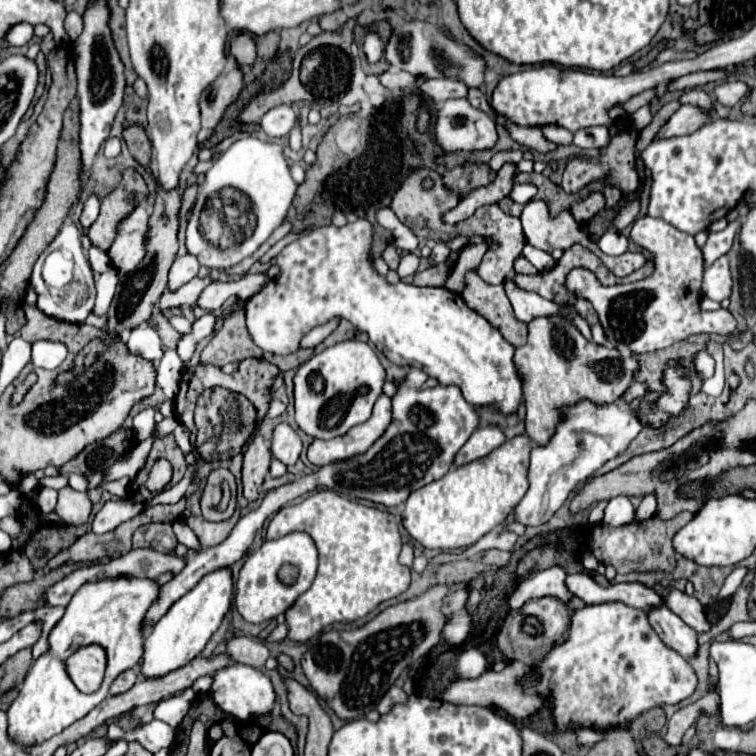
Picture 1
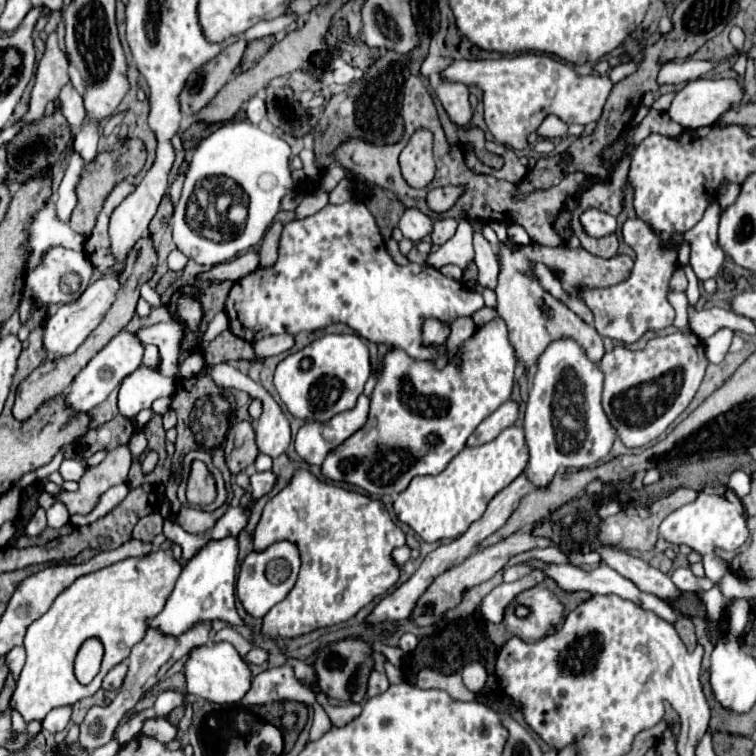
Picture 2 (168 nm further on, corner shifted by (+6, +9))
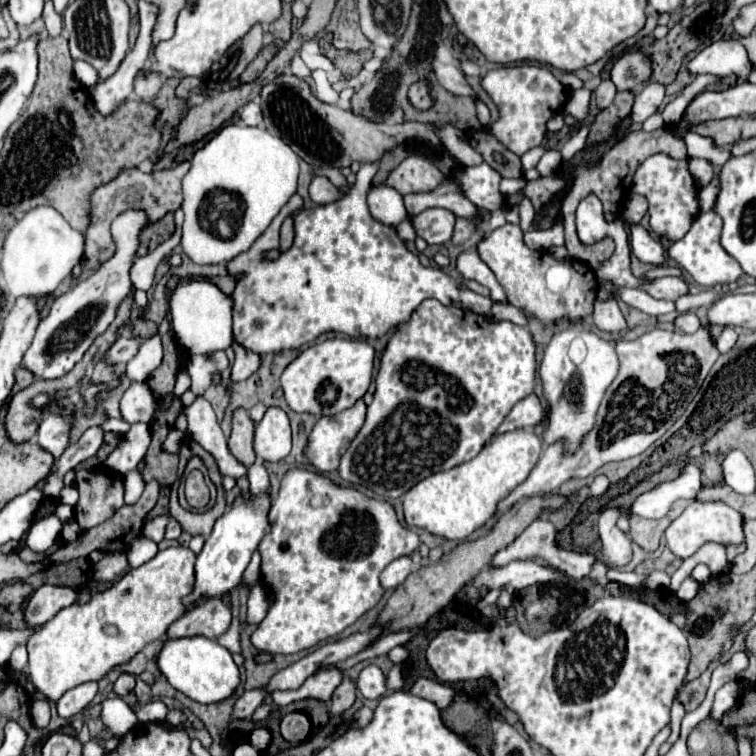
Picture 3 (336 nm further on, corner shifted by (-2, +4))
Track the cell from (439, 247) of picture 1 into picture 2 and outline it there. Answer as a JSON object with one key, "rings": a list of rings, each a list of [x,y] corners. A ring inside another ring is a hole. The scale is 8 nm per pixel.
{"rings":[[[440,219],[434,223],[434,231],[432,231],[432,243],[434,245],[444,245],[454,233],[456,233],[458,221],[456,219]]]}

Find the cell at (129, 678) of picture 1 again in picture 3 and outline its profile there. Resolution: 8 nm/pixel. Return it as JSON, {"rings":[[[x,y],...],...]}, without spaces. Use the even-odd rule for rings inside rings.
{"rings":[[[120,674],[118,680],[114,682],[114,692],[118,696],[126,696],[128,692],[132,692],[134,684],[136,684],[136,678],[132,674]]]}

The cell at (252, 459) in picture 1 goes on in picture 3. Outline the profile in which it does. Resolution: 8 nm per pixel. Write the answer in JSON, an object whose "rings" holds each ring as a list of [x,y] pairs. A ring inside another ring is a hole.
{"rings":[[[236,410],[232,420],[232,434],[228,440],[228,448],[232,456],[244,466],[252,466],[256,460],[254,452],[254,422],[250,420],[246,410]]]}

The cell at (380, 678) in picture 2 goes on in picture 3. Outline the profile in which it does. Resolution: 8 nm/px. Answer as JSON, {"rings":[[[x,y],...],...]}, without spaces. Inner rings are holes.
{"rings":[[[374,664],[366,666],[366,668],[360,672],[356,684],[358,684],[358,690],[362,692],[364,698],[380,698],[380,696],[386,694],[386,676],[384,676],[384,672],[382,672],[378,666],[374,666]]]}

